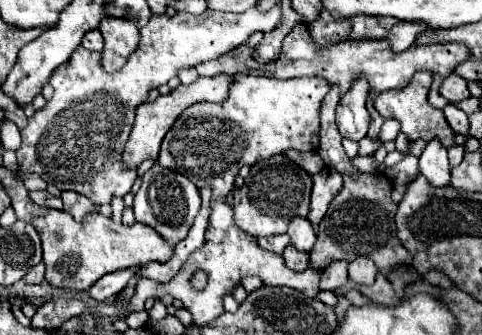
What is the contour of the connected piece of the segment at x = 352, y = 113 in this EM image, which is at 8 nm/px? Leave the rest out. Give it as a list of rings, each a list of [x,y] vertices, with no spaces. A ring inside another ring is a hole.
[[[360,78],[344,98],[340,98],[336,108],[336,124],[342,134],[342,138],[350,138],[354,142],[360,142],[370,126],[370,114],[366,110],[366,94],[368,94],[368,82]]]

